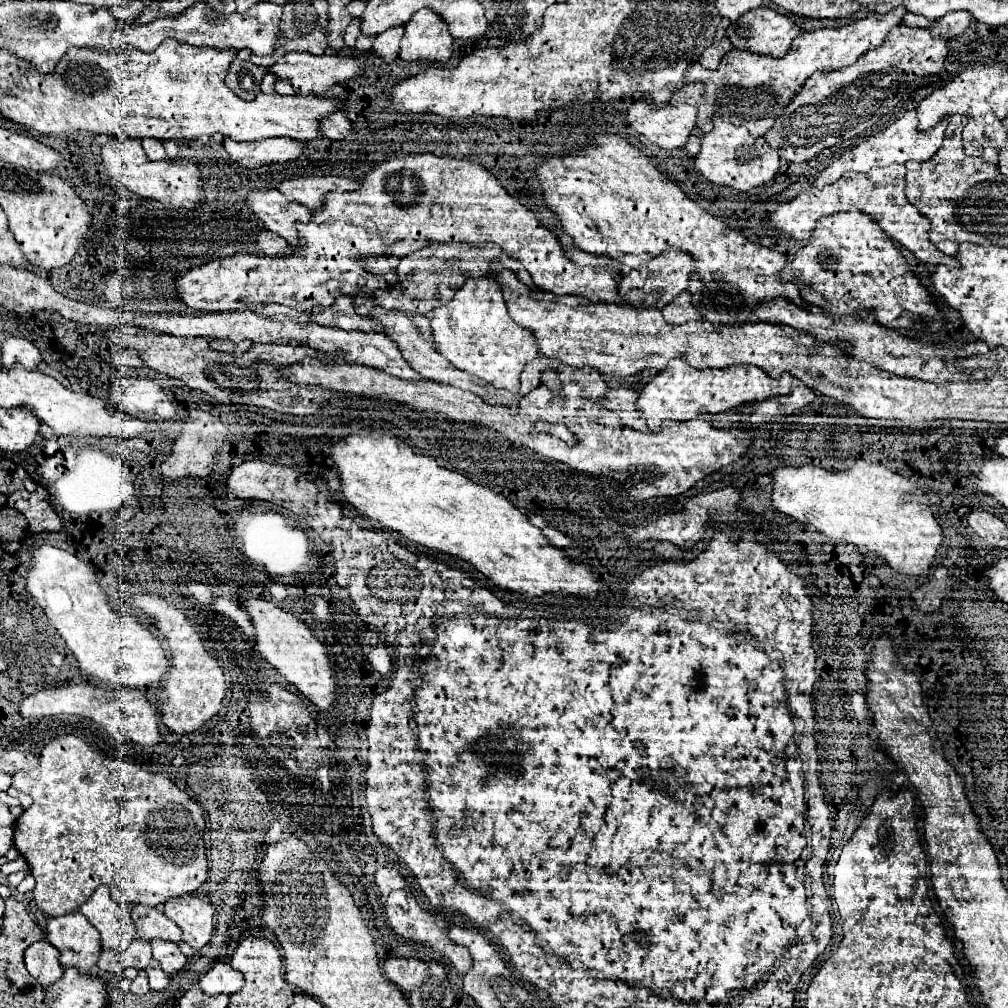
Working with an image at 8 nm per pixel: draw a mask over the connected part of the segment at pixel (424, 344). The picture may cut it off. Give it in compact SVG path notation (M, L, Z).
M357 295L357 305L359 305L359 313L361 315L371 315L371 317L377 317L381 321L381 325L385 327L385 333L395 341L399 343L399 349L403 353L403 357L409 361L409 365L425 379L431 379L431 381L441 381L445 385L451 385L451 387L459 387L459 389L465 389L465 391L471 391L475 395L479 395L485 403L489 405L507 405L507 407L515 407L519 403L519 399L529 393L529 387L527 387L527 379L529 379L529 373L527 369L523 371L521 375L521 391L519 393L511 393L511 391L505 391L505 389L493 389L489 383L481 381L479 377L473 377L473 375L467 375L465 371L459 371L455 369L445 357L441 357L441 353L437 351L435 343L433 343L433 333L429 331L429 319L423 317L421 314L403 313L403 311L387 311L375 303L371 303L369 295Z

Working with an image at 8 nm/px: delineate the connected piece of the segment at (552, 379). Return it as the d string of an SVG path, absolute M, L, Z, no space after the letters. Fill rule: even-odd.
M545 369L543 373L541 373L541 385L545 385L549 391L553 391L553 393L561 393L561 389L563 389L563 383L561 383L561 379L559 379L559 371L557 369Z

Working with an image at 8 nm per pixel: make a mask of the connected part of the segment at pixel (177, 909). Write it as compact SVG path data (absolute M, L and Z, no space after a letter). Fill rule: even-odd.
M195 895L169 899L163 913L181 927L183 941L193 949L201 949L205 945L205 929L215 929L213 905Z

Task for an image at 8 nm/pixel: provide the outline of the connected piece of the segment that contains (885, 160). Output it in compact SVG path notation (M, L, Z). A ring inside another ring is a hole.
M917 107L905 111L905 115L901 119L897 119L891 127L873 135L873 141L877 141L877 143L873 143L873 147L881 145L881 151L871 153L871 155L875 155L873 165L887 167L891 163L907 163L911 159L929 161L943 143L943 133L945 133L947 121L949 121L949 117L939 121L929 131L919 131ZM883 145L887 147L885 151L883 151Z

